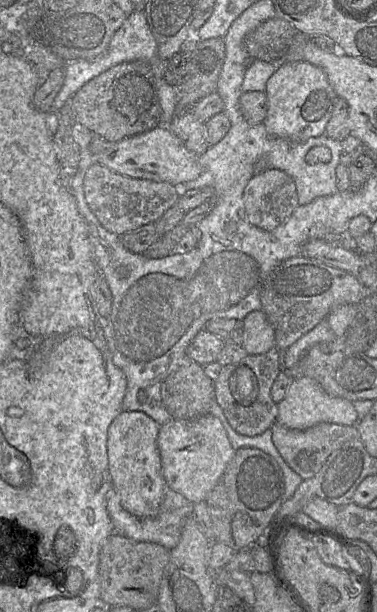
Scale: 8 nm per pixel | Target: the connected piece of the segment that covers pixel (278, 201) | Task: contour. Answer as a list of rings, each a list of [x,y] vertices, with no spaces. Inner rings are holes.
[[[275,168],[252,177],[245,187],[243,201],[249,222],[266,231],[285,223],[299,205],[293,179]]]

